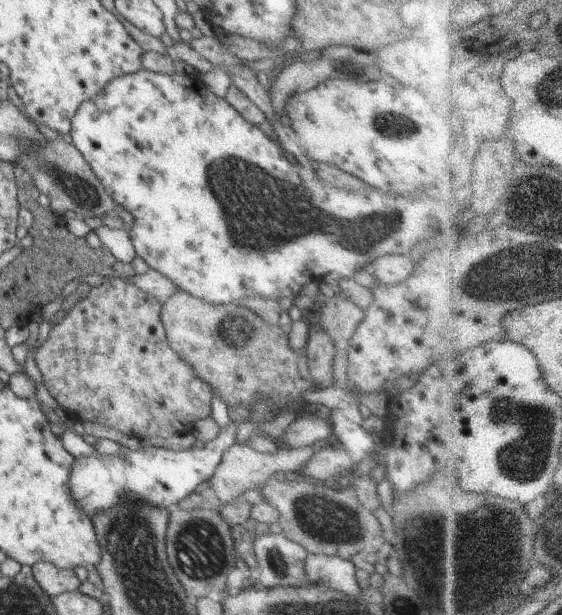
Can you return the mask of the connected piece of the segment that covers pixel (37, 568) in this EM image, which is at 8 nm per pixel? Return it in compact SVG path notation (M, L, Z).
M46 561L35 564L31 569L38 585L48 596L78 590L81 585L72 569L58 569L56 565Z

